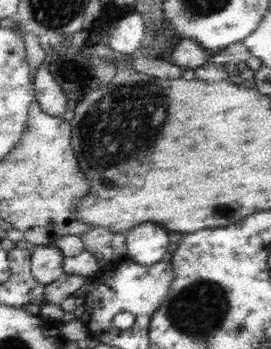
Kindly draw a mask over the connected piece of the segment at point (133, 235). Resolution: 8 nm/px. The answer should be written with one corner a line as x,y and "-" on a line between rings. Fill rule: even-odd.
143,222
143,226
135,226
124,233
127,239
127,258
139,265
152,265
168,254
170,232
165,227

